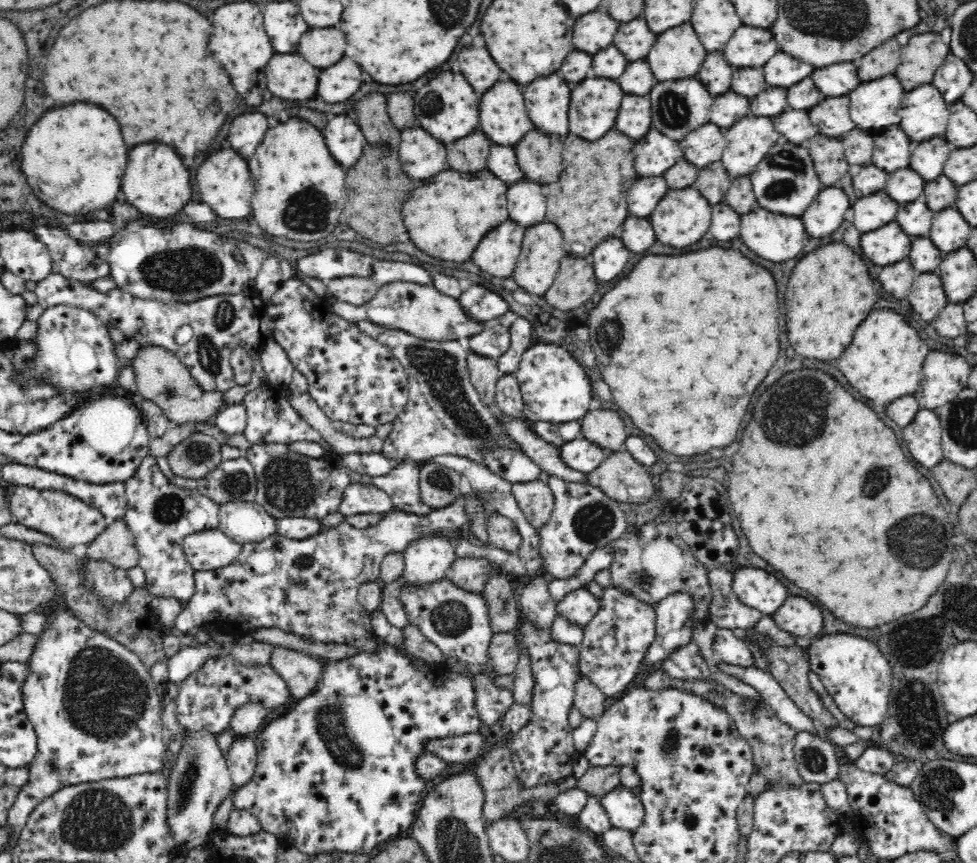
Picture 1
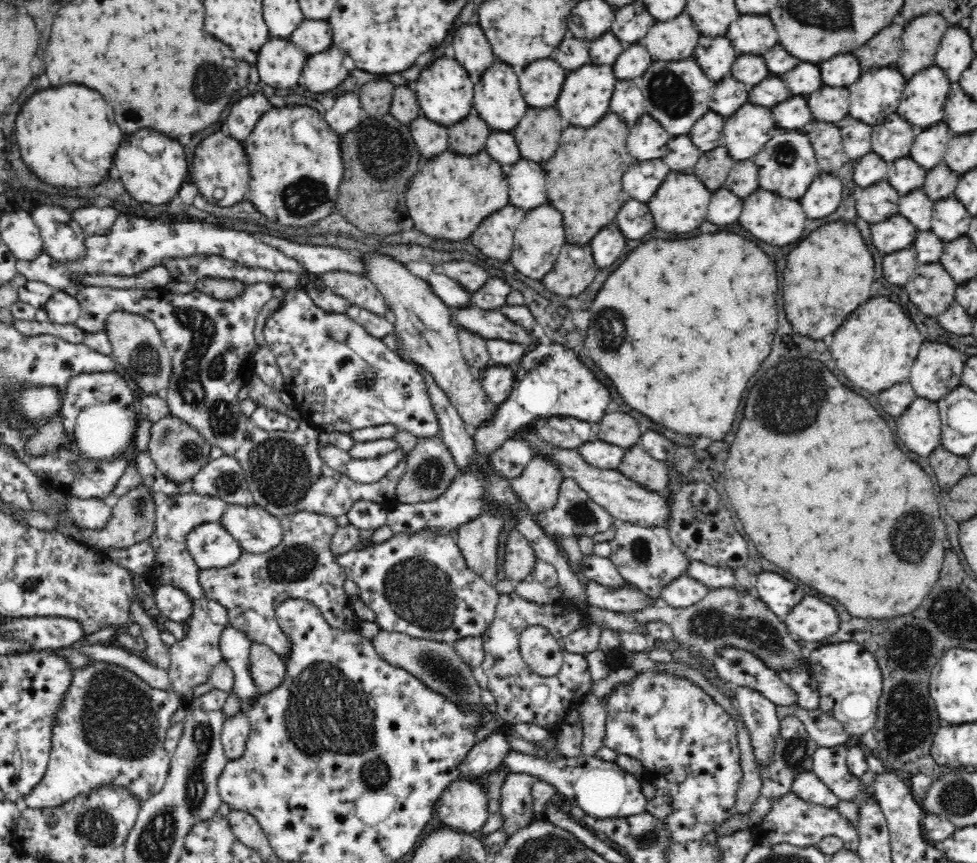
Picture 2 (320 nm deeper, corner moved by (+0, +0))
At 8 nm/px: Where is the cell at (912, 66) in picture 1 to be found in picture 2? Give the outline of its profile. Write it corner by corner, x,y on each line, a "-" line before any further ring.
924,14
908,22
902,34
902,50
896,64
906,80
934,64
934,56
946,28
948,24
940,14

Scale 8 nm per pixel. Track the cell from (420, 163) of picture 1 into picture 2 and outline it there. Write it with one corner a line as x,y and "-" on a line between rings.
416,118
408,126
422,158
434,158
448,150
448,130
444,126
426,118

